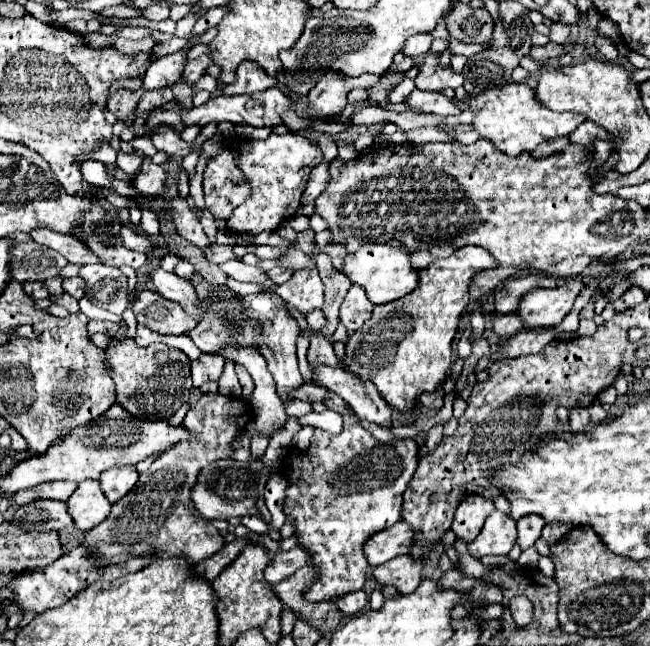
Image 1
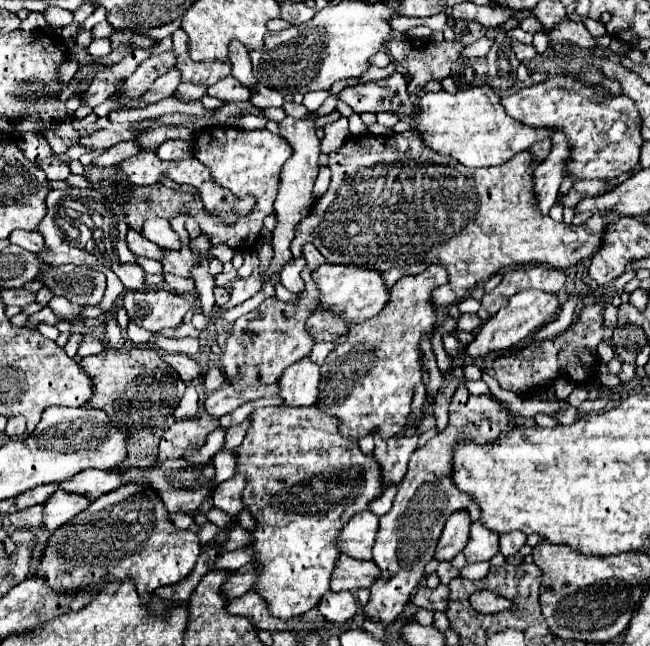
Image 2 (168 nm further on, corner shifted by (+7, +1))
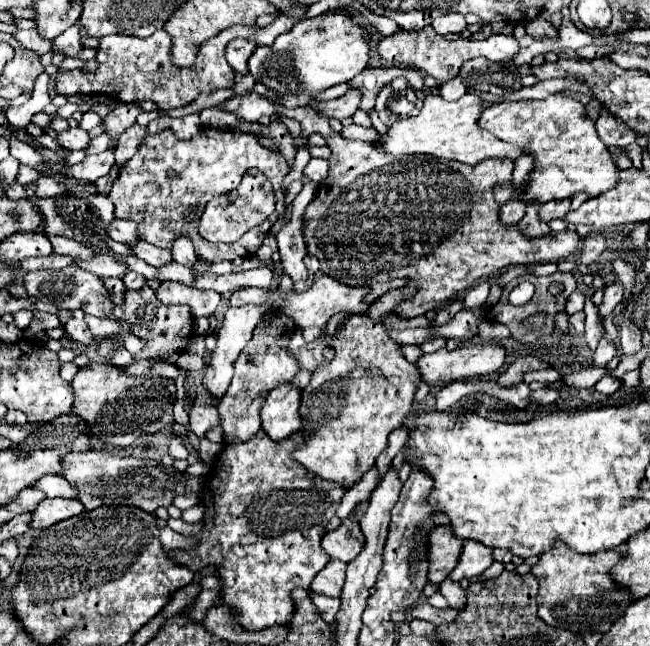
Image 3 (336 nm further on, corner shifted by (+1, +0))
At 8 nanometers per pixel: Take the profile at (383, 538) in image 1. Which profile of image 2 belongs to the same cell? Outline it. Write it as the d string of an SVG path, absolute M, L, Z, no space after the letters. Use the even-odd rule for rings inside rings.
M358 513L350 519L350 525L342 529L338 547L342 553L356 559L372 559L372 547L378 533L378 515L374 513Z

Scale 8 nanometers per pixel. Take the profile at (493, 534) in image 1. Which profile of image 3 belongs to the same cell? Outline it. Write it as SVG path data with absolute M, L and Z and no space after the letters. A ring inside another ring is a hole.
M464 540L458 564L448 578L454 582L460 582L462 578L472 578L482 574L490 564L492 564L492 548L482 546L480 542Z

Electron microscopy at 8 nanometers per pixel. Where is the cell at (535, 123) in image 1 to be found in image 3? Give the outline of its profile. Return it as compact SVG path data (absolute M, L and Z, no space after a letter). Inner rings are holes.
M428 94L424 98L424 106L420 108L418 116L402 118L388 126L386 138L380 136L374 144L380 146L384 152L402 156L402 154L430 154L444 160L458 160L464 164L478 164L486 158L510 158L516 160L522 156L520 148L510 146L488 134L486 130L478 128L478 118L482 112L482 98L476 94L464 94L462 98L448 102L438 94Z

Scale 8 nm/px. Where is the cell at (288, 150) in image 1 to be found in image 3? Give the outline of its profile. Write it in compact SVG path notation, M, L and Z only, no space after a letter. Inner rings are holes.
M200 128L190 140L180 140L172 130L146 136L138 152L120 168L108 198L116 208L116 218L134 220L138 224L138 236L154 246L172 248L178 236L188 236L194 244L198 258L206 262L234 260L234 244L210 244L198 234L198 220L204 204L210 198L222 196L226 190L234 190L248 168L256 166L268 176L276 194L276 210L266 220L266 232L284 212L282 180L288 174L288 164L280 152L272 152L256 140L254 134L220 128Z

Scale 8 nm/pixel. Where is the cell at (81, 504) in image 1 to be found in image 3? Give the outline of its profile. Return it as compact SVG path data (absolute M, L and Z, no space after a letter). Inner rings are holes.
M52 498L52 500L42 500L36 510L32 512L32 528L34 530L44 530L60 520L78 516L84 512L84 506L78 500L68 500L68 498Z

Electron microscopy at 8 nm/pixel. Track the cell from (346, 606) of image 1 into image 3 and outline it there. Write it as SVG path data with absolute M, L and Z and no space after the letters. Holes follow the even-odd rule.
M312 594L312 604L318 608L324 622L328 622L328 624L334 622L334 618L340 610L340 598L330 598L324 594Z

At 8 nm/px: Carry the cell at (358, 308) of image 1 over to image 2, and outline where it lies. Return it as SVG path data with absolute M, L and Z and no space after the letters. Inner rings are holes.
M330 309L314 311L306 325L310 327L316 341L336 341L340 335L348 333L348 323Z

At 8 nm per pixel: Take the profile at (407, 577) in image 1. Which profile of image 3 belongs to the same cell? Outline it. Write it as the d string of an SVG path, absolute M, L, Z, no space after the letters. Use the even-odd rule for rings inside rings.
M330 560L328 568L320 570L320 574L312 580L312 592L322 592L326 596L340 596L346 576L346 564L340 560Z

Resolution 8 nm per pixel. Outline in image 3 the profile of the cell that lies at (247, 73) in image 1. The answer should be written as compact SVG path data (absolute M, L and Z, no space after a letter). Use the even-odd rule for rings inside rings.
M246 38L230 40L228 46L226 46L228 64L240 74L248 74L248 58L256 50L256 46L258 44L254 40L246 40Z

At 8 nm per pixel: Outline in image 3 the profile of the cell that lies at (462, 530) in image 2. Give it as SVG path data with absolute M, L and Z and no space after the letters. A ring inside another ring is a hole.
M436 526L434 530L430 530L428 536L430 536L428 582L440 584L456 566L460 548L462 548L462 540L456 538L448 526Z

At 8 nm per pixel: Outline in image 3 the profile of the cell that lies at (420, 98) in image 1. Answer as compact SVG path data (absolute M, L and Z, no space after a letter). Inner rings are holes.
M348 90L344 96L328 100L328 102L318 102L318 104L310 104L312 110L316 110L318 114L326 116L326 118L336 118L336 120L344 120L344 118L352 118L352 114L358 110L362 100L362 92L360 90Z

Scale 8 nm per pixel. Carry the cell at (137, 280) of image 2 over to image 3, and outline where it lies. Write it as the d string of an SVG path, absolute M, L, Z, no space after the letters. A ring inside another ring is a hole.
M92 256L92 258L88 258L88 260L78 260L78 258L74 258L74 264L76 266L80 266L82 270L88 270L88 272L92 272L92 274L96 274L96 276L118 276L118 278L122 278L128 270L126 270L126 266L124 264L120 264L120 262L116 262L114 258L110 258L110 256Z

